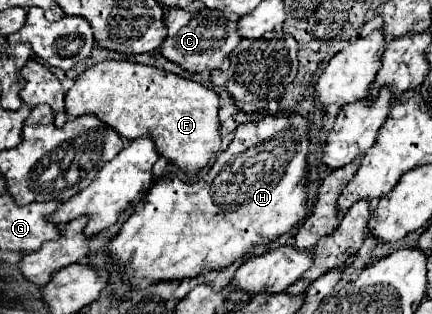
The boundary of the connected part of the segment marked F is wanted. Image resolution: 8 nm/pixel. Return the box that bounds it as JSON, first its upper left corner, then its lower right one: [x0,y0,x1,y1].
[66,59,220,175]

